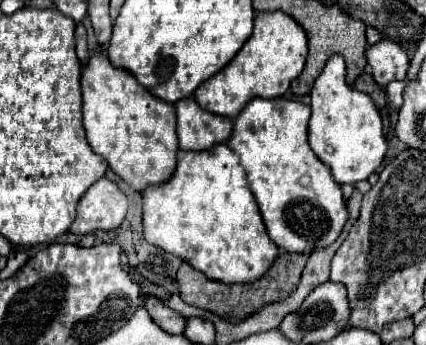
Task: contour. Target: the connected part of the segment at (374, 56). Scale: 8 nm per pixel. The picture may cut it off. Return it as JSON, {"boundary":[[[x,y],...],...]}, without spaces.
{"boundary":[[[382,38],[380,42],[368,46],[366,50],[368,66],[372,68],[374,80],[386,88],[394,80],[404,80],[408,70],[408,56],[400,44],[394,40]]]}

